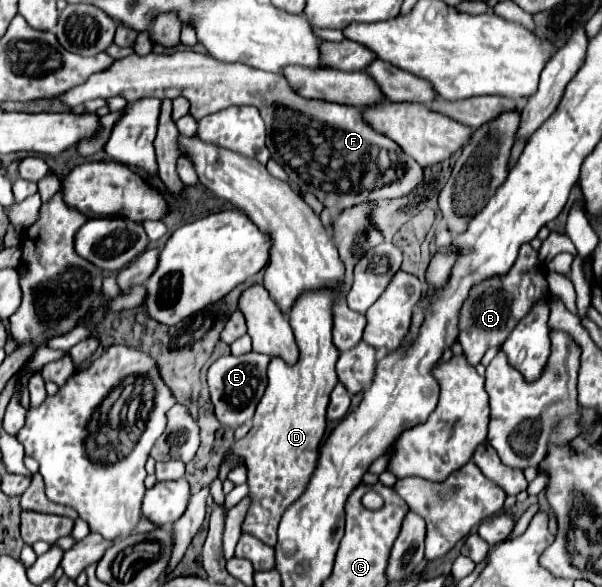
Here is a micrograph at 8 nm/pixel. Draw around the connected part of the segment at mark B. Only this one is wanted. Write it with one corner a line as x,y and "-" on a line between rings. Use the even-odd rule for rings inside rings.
524,244
516,264
506,276
496,276
474,286
470,298
464,302
460,312
460,344
466,360
472,366
478,366
488,348
502,346
512,328
528,314
532,304
546,294
546,290
546,270
538,260
538,252
530,244

